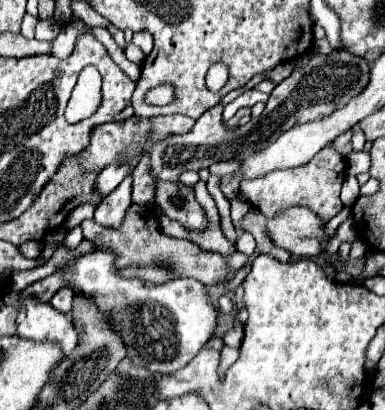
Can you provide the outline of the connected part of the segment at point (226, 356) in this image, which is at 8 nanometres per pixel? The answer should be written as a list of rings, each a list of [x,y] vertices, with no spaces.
[[[225,345],[223,349],[221,349],[221,367],[219,367],[219,371],[223,373],[235,359],[239,357],[239,351],[235,349],[235,347],[229,347],[229,345]]]

